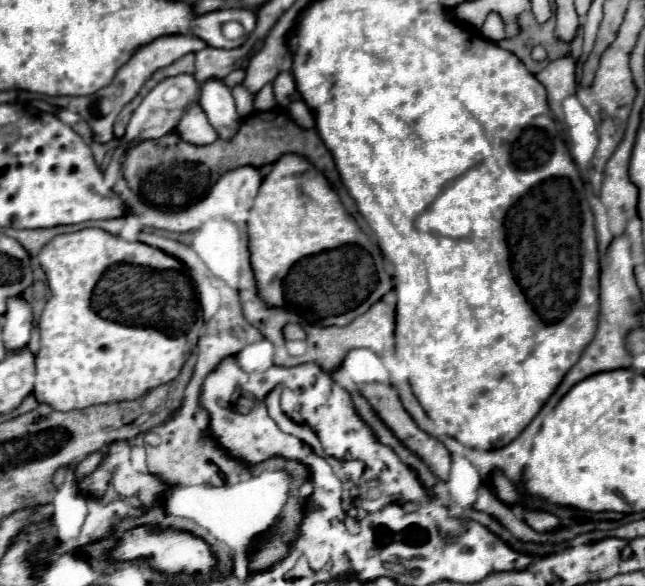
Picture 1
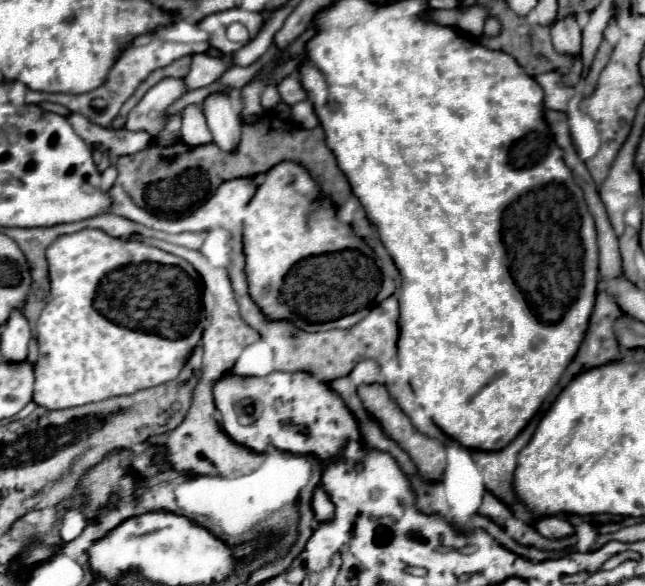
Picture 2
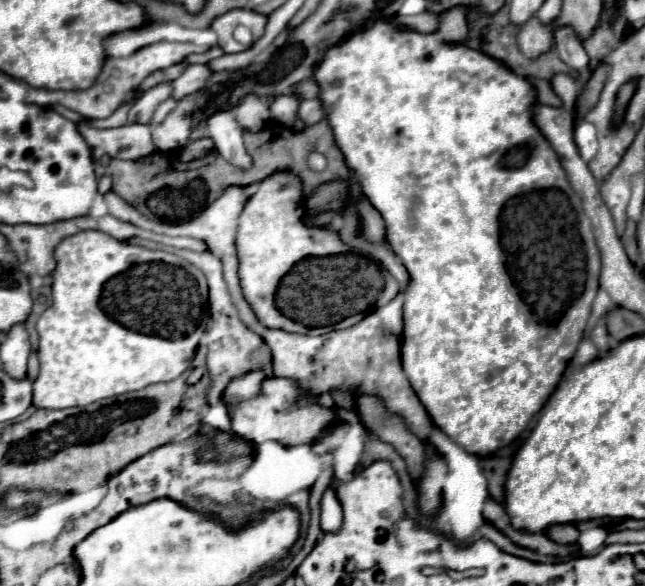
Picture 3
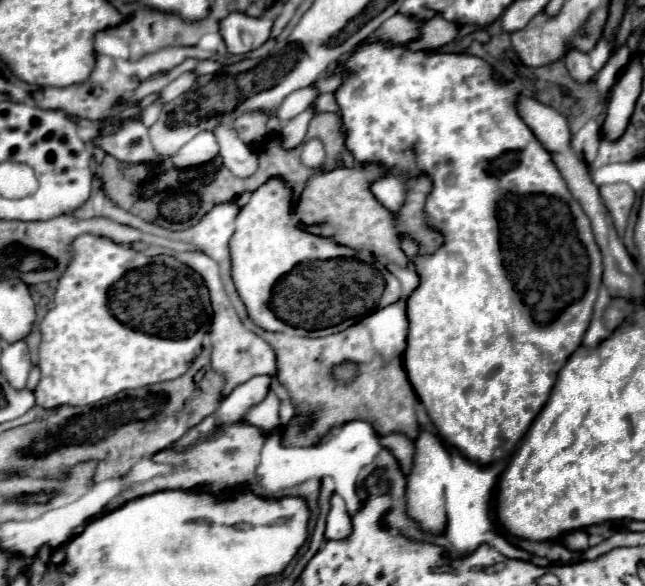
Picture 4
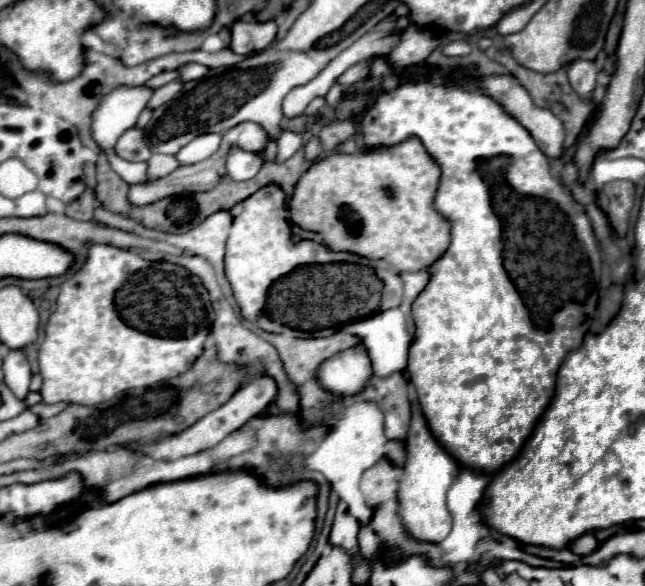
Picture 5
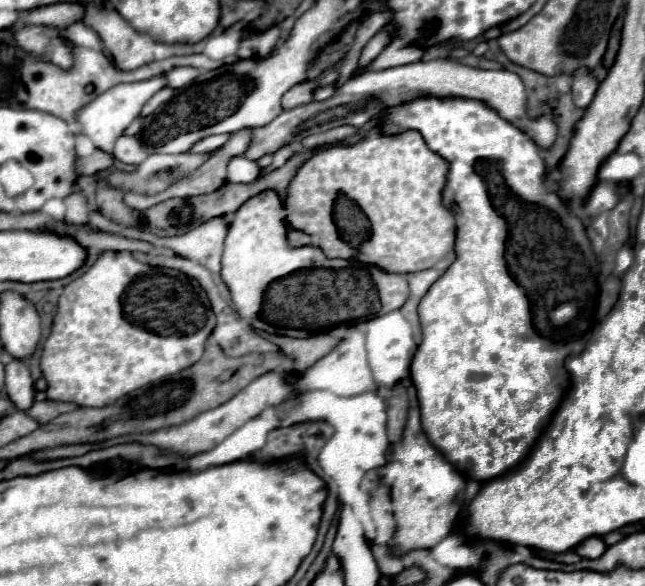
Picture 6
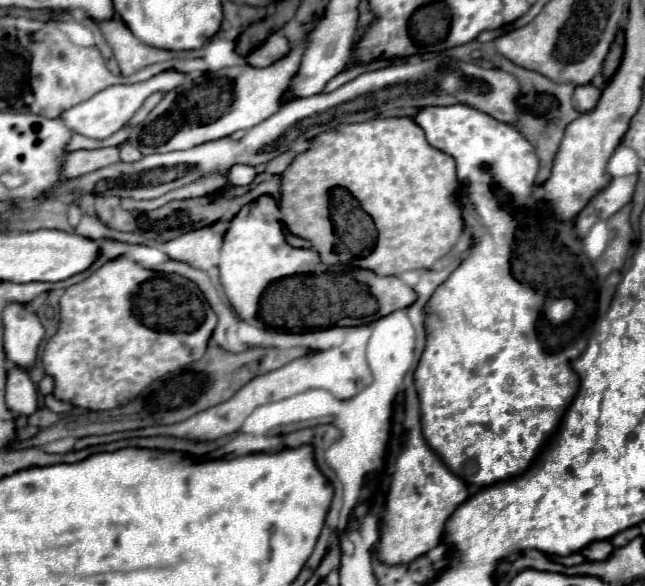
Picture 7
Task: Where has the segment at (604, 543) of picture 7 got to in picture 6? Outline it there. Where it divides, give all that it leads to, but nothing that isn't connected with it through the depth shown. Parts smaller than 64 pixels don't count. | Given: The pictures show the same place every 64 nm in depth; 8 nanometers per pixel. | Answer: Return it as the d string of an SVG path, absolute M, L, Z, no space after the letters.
M588 538L584 540L574 552L580 554L582 558L600 558L608 546L604 544L602 538Z

